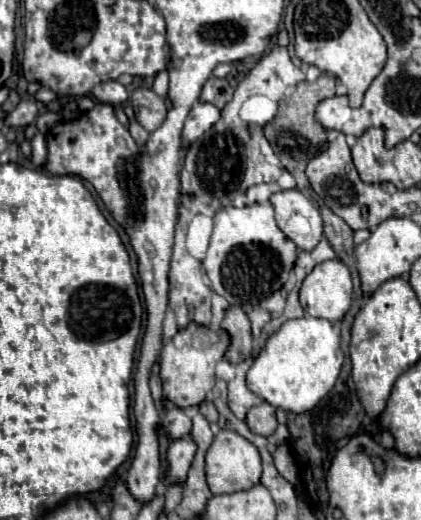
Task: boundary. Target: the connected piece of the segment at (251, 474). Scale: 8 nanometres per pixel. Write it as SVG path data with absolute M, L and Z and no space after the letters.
M223 429L215 435L211 447L207 449L205 455L205 475L207 475L207 485L213 495L223 495L223 493L235 493L241 489L249 489L259 483L261 479L261 457L255 445L251 445L247 439L237 435L235 431Z

